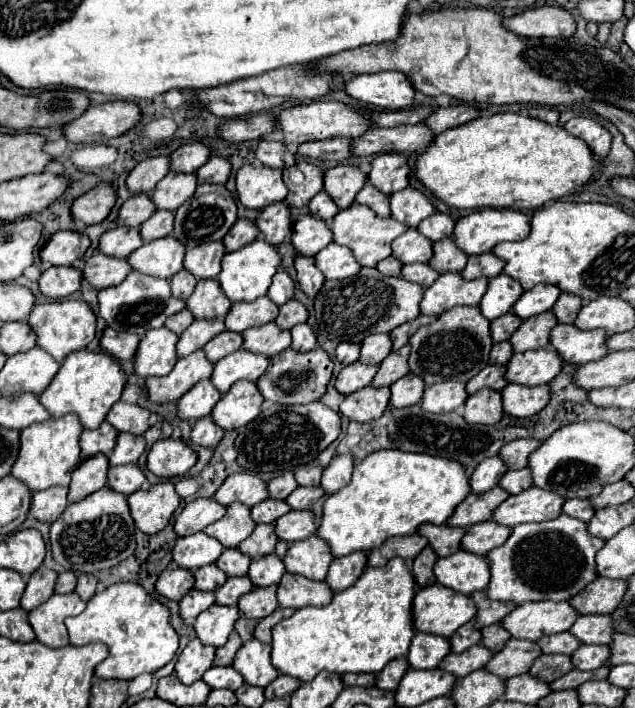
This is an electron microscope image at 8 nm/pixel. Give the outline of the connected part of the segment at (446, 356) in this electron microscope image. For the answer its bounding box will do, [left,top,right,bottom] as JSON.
[410,306,494,386]

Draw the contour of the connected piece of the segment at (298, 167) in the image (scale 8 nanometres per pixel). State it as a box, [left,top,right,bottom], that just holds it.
[284,162,324,208]

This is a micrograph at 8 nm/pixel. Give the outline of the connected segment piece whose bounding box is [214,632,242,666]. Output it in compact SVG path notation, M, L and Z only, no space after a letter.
M232 632L230 638L228 638L228 642L216 650L214 664L216 664L216 666L230 666L230 664L234 662L234 656L236 656L236 652L238 652L240 646L242 646L240 636L238 636L236 632Z

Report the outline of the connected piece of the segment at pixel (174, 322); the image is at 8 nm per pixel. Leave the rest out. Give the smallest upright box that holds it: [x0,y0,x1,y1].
[166,310,194,334]

